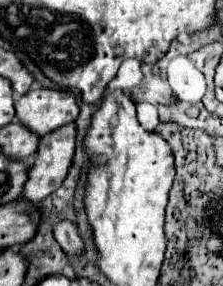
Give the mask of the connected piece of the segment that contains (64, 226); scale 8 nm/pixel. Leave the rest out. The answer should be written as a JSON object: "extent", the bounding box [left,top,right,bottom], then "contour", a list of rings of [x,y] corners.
{"extent":[54,221,86,257],"contour":[[[62,221],[62,223],[54,229],[54,237],[56,237],[56,241],[62,245],[62,249],[64,249],[66,255],[80,257],[80,255],[86,251],[84,241],[80,239],[76,225],[70,223],[70,221]]]}

